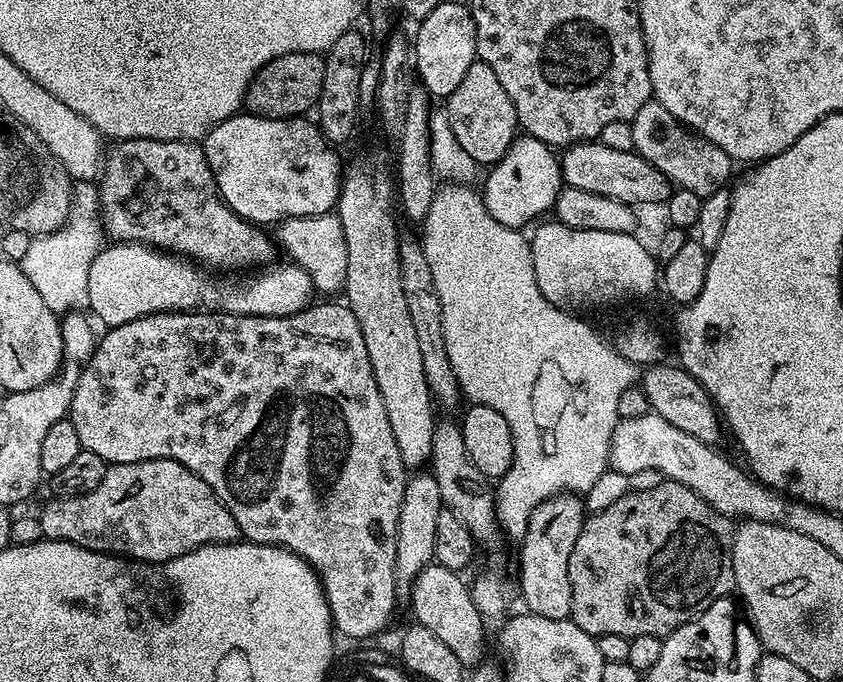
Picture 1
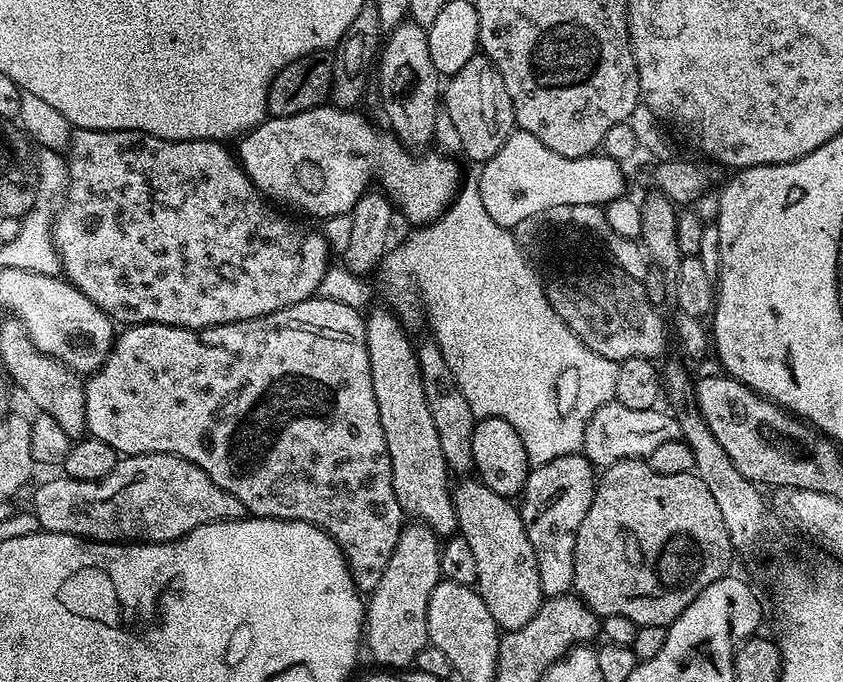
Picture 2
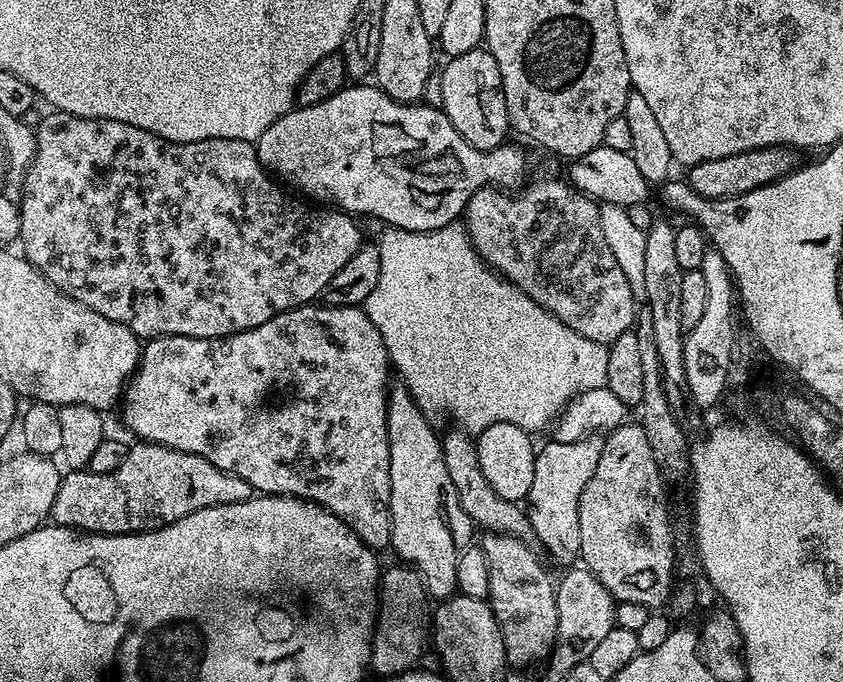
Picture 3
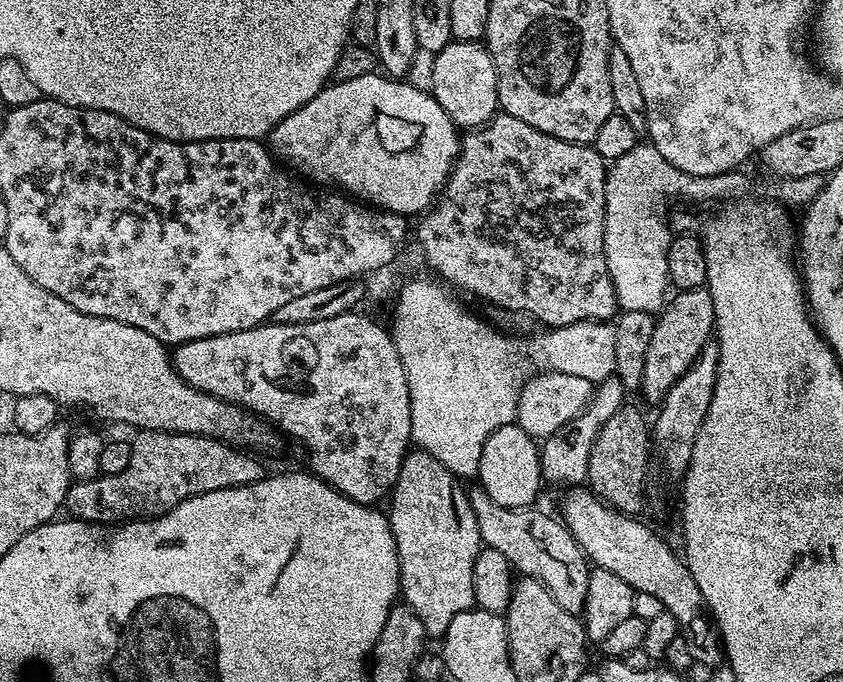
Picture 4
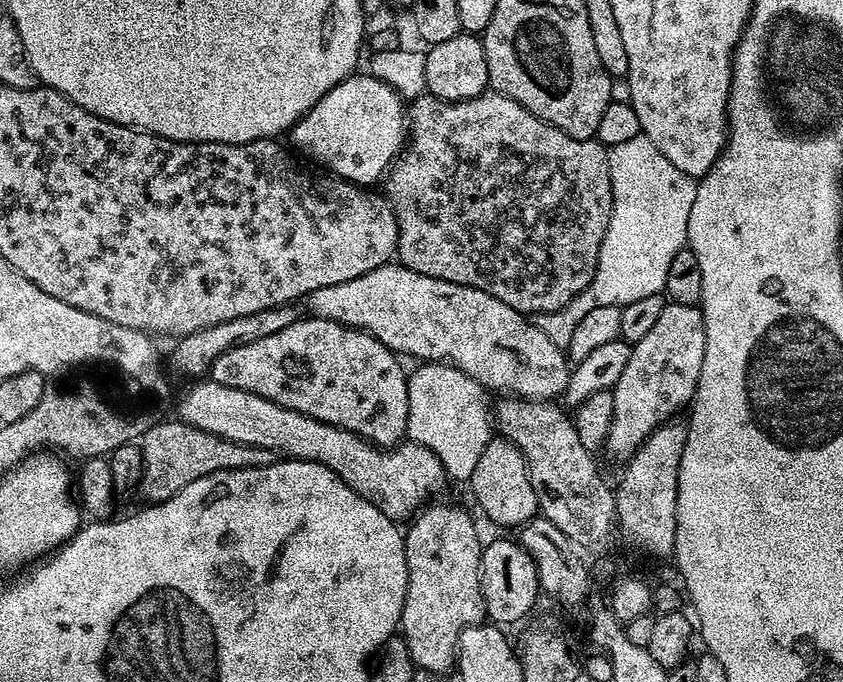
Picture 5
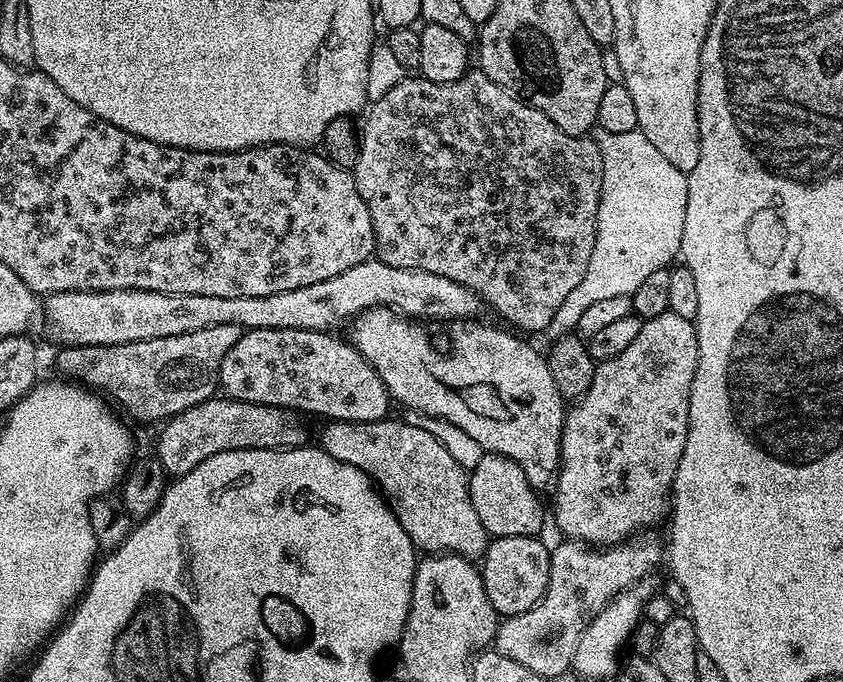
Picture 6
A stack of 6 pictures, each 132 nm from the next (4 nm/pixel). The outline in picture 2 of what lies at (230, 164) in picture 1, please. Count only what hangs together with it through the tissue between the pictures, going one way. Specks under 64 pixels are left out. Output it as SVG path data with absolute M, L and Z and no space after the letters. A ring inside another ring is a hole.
M321 106L302 114L268 118L239 137L238 163L265 198L277 205L289 204L308 216L329 218L351 213L358 198L369 189L368 182L375 177L381 184L377 185L398 209L399 215L401 212L412 226L432 223L452 205L456 193L460 191L462 175L459 166L452 161L455 159L451 155L439 150L424 150L417 154L403 146L391 131L383 130L374 128L360 110L335 106Z

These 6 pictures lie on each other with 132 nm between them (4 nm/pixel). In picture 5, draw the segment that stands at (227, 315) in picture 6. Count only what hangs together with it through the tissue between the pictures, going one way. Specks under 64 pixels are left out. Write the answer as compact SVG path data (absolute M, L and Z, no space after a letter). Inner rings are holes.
M389 262L362 274L362 278L350 278L350 282L338 282L338 286L322 286L307 296L306 305L313 317L333 320L345 328L357 328L382 342L401 357L413 356L416 362L443 362L461 368L486 390L492 388L500 394L511 394L521 400L552 402L563 397L568 389L570 360L567 355L525 313L498 302L494 294L478 290L474 286L462 286L458 282L446 282L442 278L430 278L404 267L399 262Z

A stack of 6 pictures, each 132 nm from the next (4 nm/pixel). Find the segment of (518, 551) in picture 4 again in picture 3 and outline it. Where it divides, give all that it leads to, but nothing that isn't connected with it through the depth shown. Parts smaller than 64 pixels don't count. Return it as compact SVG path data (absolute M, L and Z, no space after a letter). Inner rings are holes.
M464 430L443 433L440 445L446 458L446 471L450 474L450 482L454 482L454 490L458 490L458 502L462 510L472 519L473 525L489 532L504 532L508 536L528 538L533 535L528 521L527 511L517 501L507 500L494 494L494 486L486 482L486 474L482 474L482 466L478 466L478 450L475 439L467 436Z

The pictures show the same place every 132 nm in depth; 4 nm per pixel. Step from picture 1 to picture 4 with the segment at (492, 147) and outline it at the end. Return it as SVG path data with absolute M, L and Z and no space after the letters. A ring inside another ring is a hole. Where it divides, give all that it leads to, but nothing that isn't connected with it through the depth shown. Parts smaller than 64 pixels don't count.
M453 40L433 58L432 97L460 130L481 128L498 112L498 78L483 43Z

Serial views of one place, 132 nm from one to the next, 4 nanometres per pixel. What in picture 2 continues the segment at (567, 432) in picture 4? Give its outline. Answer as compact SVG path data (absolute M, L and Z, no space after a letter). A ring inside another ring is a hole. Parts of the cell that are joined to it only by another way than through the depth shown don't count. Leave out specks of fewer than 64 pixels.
M583 454L554 458L554 462L537 464L529 471L518 507L526 526L526 538L530 538L534 558L538 558L545 597L567 596L573 591L574 542L578 526L582 526L582 518L586 518L586 510L592 505L597 479L597 469Z

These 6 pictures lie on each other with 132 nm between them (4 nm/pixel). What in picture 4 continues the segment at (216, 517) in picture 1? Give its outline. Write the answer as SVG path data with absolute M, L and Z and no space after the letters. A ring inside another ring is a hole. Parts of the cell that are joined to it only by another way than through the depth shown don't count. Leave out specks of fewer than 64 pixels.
M140 430L131 437L132 453L130 466L122 474L103 474L94 480L77 480L68 485L64 499L67 515L73 520L85 520L88 524L114 525L121 522L140 522L145 518L155 518L166 514L174 506L194 498L198 494L210 494L210 490L222 490L234 486L250 486L264 479L266 469L255 460L255 455L239 447L214 440L211 436L191 436L181 432L150 432Z

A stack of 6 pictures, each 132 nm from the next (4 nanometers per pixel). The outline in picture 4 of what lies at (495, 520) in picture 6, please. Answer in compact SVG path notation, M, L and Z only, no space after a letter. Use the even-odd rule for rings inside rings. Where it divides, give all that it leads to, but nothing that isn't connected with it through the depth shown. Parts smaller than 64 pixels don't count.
M513 422L502 426L498 430L494 430L494 434L490 434L490 438L486 438L486 442L482 446L482 454L480 455L478 484L498 506L530 508L537 503L536 495L540 492L540 484L542 485L540 449L533 436L526 434L526 430L522 430L519 423Z

